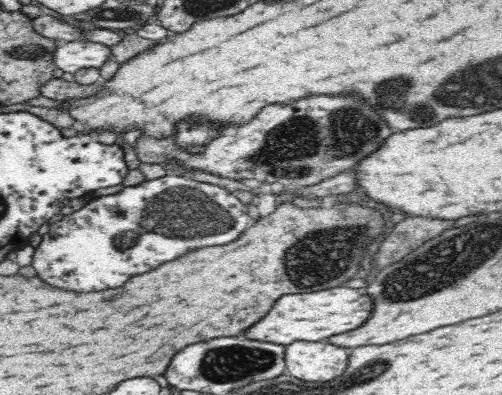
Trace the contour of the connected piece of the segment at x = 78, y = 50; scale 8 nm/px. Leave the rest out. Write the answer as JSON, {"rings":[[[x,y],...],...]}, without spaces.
{"rings":[[[85,40],[60,41],[56,44],[56,50],[52,52],[52,61],[56,63],[56,68],[63,72],[74,73],[80,68],[100,68],[111,55],[110,49],[101,43]]]}

